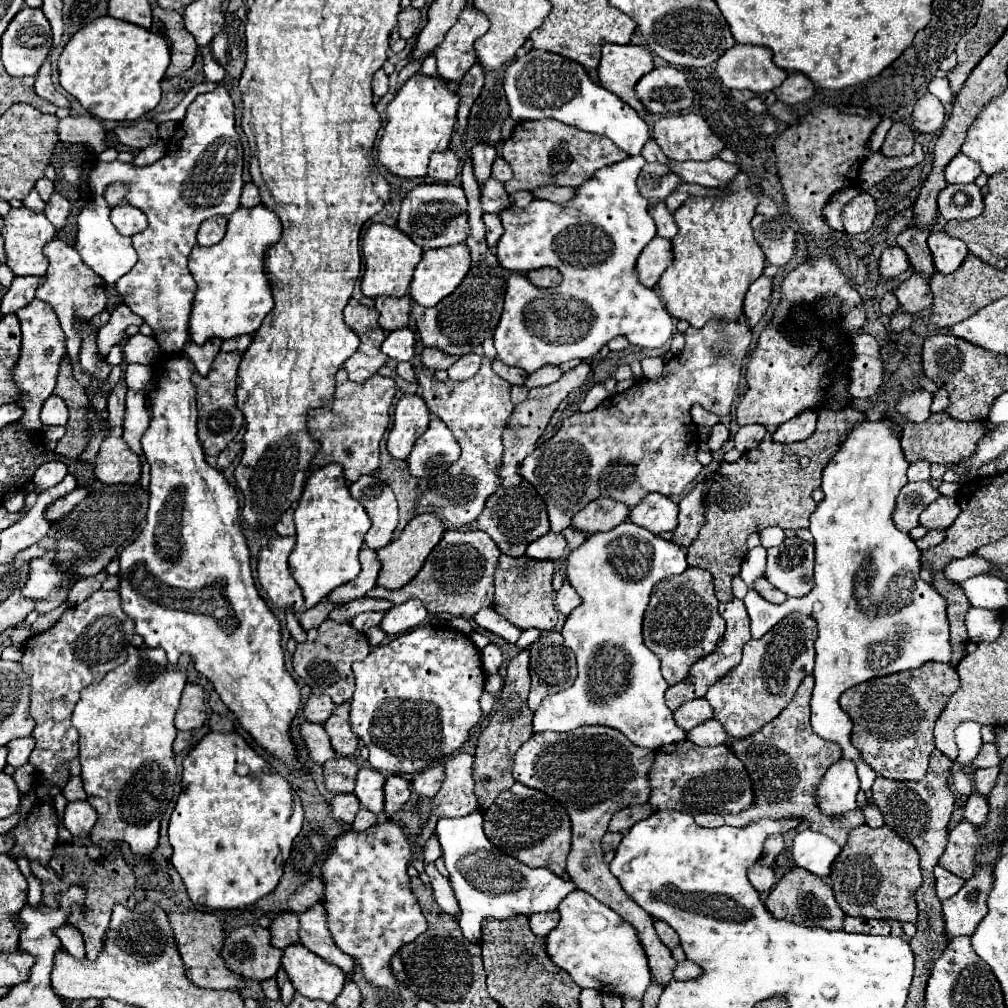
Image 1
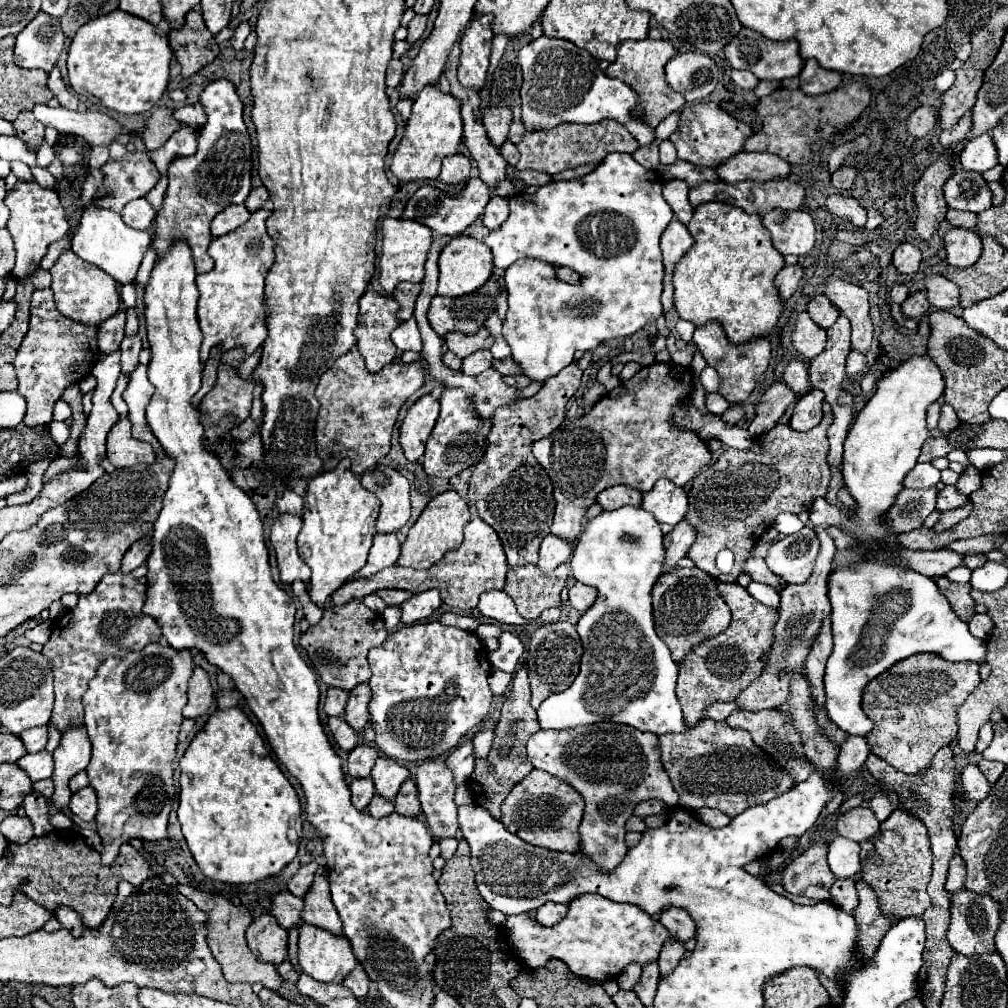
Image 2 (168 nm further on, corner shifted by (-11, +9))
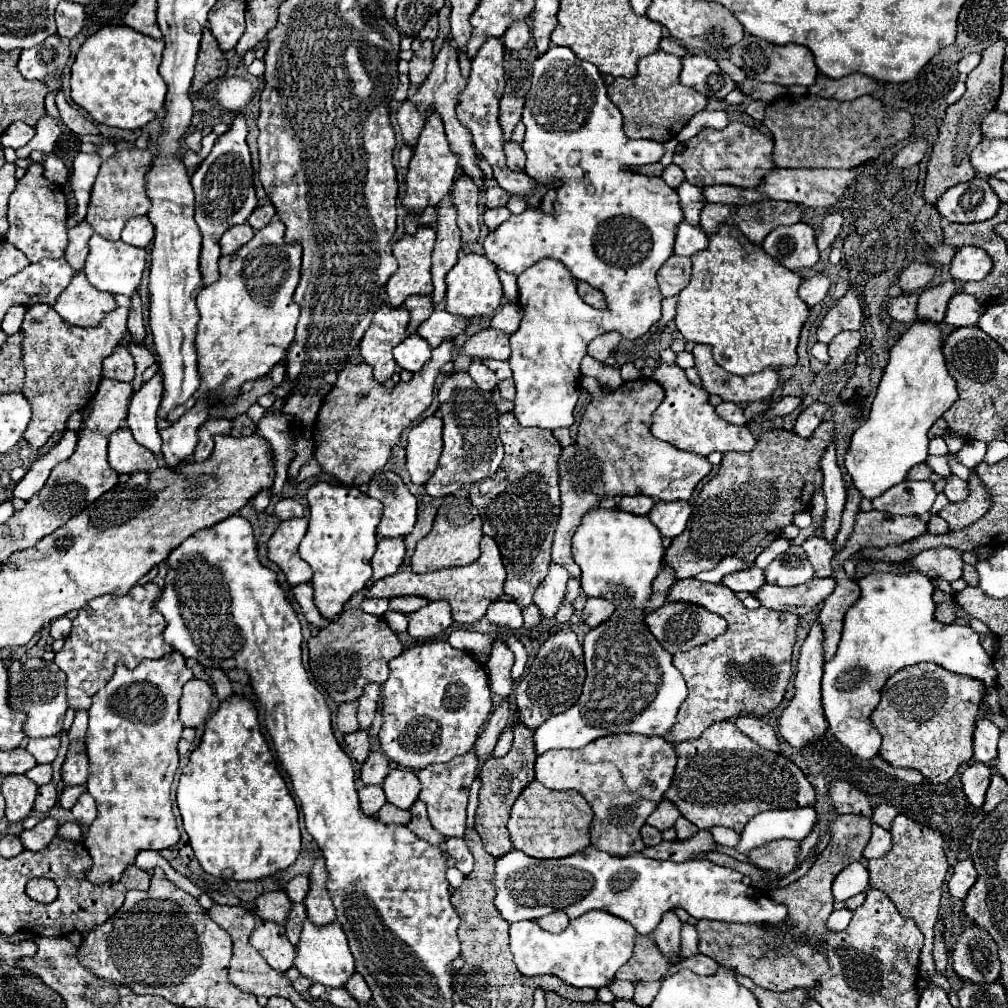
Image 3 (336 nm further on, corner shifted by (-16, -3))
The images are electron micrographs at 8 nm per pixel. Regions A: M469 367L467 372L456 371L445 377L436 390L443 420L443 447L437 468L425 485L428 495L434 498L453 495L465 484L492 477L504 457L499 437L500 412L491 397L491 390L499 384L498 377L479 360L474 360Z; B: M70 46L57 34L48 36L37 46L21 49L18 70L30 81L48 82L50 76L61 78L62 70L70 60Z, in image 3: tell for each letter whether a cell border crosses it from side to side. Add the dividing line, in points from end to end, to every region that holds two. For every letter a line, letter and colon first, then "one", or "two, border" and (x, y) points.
A: two, border (467, 372), (478, 387), (490, 391)
B: one

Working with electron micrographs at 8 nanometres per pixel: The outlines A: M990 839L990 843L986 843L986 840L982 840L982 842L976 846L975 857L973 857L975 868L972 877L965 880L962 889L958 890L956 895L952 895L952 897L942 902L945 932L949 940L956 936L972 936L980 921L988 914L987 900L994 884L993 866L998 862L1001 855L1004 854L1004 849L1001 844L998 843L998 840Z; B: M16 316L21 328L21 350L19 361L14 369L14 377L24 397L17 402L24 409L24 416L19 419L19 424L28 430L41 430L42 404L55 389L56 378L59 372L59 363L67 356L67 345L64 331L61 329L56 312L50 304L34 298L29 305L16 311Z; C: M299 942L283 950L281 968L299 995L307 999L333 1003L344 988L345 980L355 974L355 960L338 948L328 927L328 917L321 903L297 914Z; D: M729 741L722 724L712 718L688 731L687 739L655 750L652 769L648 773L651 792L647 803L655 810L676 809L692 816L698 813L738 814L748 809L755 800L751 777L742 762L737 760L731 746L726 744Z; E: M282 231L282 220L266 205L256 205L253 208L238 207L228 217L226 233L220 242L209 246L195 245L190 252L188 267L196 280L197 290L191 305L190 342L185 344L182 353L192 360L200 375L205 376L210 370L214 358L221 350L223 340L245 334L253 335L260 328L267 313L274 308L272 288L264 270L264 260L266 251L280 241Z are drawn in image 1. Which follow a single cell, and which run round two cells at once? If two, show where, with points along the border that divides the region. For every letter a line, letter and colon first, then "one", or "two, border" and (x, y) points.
A: one
B: one
C: two, border (298, 942), (340, 968), (348, 976)
D: two, border (687, 738), (699, 745), (713, 745), (716, 742), (725, 743)
E: two, border (222, 340), (218, 336), (214, 336), (201, 344), (190, 341)

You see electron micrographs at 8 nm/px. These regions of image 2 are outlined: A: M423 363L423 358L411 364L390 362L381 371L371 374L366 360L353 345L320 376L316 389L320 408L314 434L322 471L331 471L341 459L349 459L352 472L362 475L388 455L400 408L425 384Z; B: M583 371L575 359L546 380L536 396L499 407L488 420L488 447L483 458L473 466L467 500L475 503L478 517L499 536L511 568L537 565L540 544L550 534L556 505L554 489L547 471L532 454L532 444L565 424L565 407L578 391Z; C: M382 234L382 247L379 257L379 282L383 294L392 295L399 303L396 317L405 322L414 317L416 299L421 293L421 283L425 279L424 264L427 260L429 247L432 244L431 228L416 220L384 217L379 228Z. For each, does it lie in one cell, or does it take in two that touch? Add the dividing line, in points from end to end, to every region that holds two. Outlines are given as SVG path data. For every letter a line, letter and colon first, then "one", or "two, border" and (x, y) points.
A: one
B: one
C: two, border (420, 283), (401, 281), (391, 292), (392, 294)

